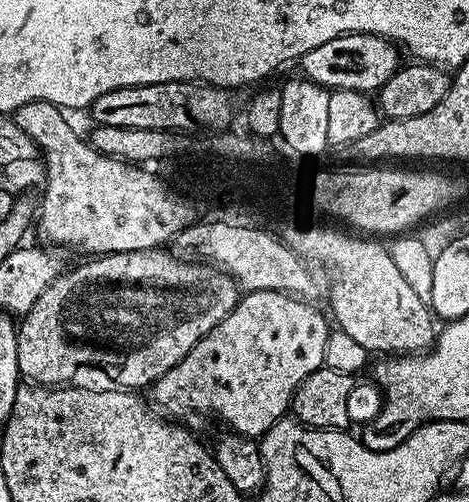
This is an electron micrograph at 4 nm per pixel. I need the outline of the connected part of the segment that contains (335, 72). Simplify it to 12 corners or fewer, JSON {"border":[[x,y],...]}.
{"border":[[340,35],[302,55],[304,78],[377,93],[403,66],[382,35]]}

